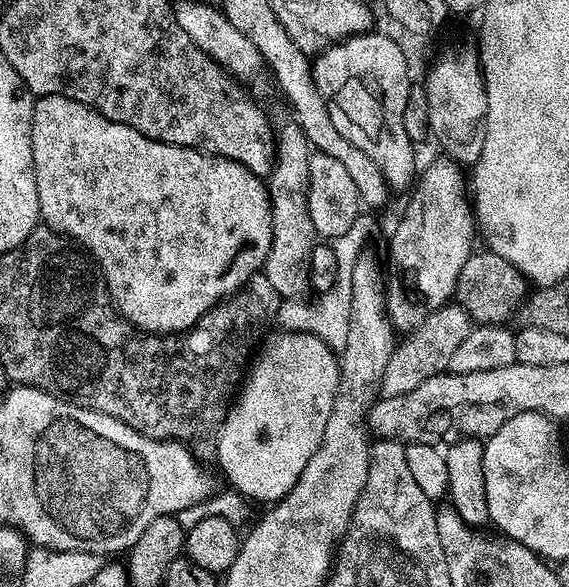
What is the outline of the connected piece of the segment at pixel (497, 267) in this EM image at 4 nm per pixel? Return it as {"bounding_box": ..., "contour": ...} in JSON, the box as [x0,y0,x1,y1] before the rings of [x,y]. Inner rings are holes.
{"bounding_box":[455,251,530,325],"contour":[[[474,251],[462,263],[462,271],[458,275],[455,304],[467,311],[473,322],[481,325],[504,325],[510,317],[515,318],[521,305],[530,293],[530,282],[522,271],[514,267],[502,255],[491,251]]]}

